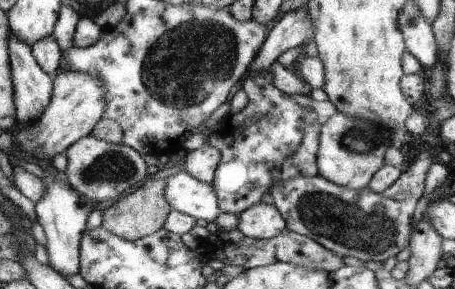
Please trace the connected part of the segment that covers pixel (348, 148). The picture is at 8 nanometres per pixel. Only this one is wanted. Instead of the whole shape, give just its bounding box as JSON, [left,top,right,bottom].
[317,112,391,190]

